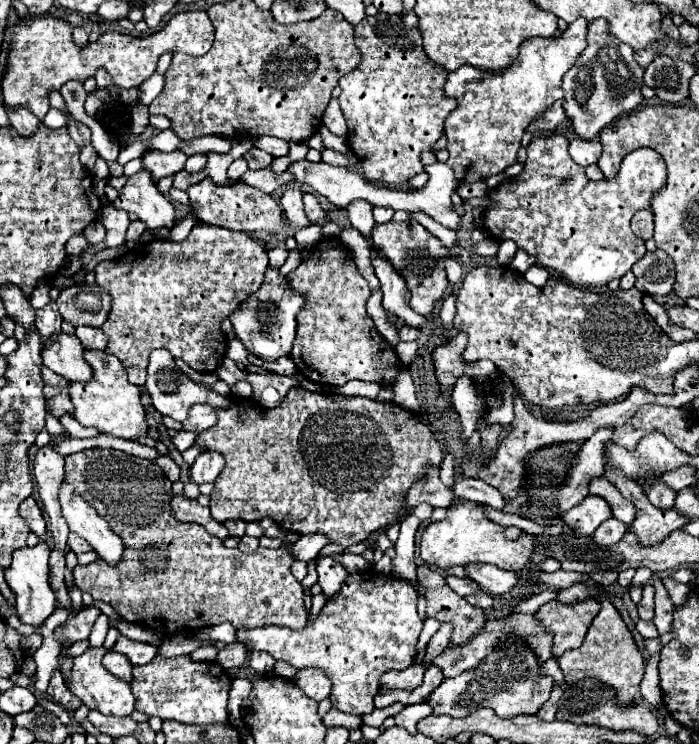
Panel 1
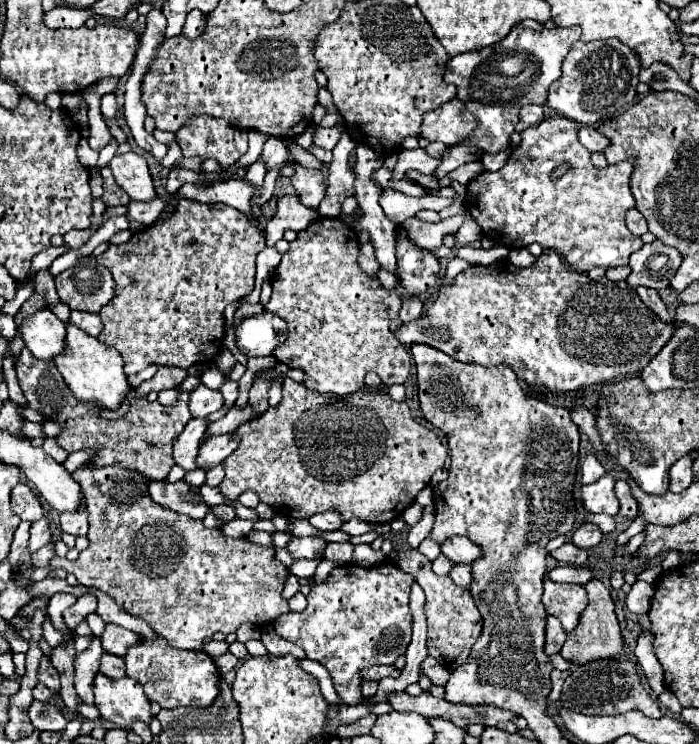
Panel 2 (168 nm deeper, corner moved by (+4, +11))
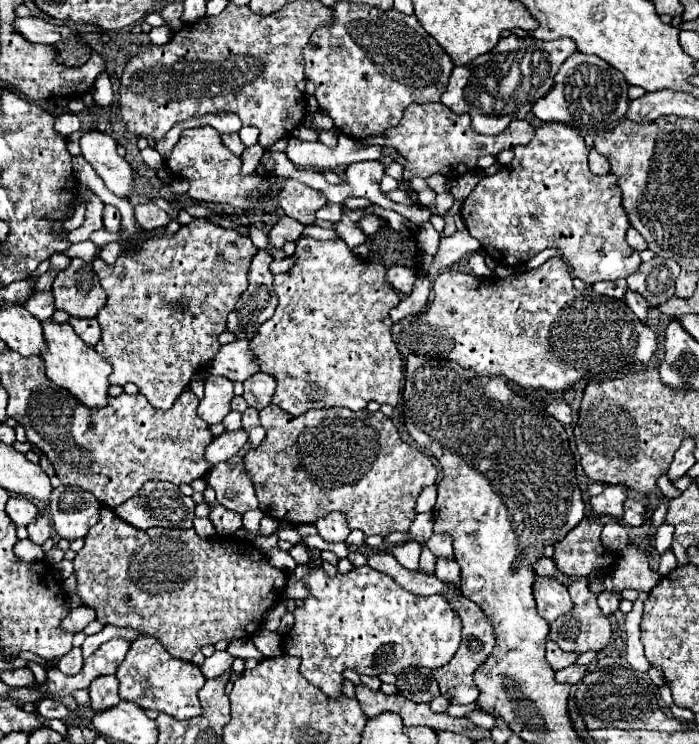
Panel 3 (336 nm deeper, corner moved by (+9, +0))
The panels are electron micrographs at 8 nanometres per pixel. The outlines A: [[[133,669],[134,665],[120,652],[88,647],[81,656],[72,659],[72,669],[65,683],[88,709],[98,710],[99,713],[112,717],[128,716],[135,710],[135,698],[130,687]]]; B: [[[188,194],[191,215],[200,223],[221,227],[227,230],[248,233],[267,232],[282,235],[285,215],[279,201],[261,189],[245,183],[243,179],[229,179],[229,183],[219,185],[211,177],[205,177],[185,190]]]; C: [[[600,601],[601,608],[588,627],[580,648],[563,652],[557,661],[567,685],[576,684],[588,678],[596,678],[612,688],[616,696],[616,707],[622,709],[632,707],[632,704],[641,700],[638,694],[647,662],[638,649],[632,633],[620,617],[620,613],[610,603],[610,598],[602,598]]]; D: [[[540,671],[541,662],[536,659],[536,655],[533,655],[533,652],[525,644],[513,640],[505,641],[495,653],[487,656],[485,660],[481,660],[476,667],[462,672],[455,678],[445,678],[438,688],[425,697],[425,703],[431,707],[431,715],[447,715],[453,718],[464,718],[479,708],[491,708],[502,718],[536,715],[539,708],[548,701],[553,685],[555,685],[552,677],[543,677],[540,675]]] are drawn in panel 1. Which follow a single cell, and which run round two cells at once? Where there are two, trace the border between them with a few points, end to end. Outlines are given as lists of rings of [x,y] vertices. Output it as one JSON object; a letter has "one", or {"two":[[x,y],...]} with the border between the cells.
{"A":{"two":[[108,651],[101,658],[101,663],[111,673],[129,683]]},"B":"one","C":"one","D":"one"}

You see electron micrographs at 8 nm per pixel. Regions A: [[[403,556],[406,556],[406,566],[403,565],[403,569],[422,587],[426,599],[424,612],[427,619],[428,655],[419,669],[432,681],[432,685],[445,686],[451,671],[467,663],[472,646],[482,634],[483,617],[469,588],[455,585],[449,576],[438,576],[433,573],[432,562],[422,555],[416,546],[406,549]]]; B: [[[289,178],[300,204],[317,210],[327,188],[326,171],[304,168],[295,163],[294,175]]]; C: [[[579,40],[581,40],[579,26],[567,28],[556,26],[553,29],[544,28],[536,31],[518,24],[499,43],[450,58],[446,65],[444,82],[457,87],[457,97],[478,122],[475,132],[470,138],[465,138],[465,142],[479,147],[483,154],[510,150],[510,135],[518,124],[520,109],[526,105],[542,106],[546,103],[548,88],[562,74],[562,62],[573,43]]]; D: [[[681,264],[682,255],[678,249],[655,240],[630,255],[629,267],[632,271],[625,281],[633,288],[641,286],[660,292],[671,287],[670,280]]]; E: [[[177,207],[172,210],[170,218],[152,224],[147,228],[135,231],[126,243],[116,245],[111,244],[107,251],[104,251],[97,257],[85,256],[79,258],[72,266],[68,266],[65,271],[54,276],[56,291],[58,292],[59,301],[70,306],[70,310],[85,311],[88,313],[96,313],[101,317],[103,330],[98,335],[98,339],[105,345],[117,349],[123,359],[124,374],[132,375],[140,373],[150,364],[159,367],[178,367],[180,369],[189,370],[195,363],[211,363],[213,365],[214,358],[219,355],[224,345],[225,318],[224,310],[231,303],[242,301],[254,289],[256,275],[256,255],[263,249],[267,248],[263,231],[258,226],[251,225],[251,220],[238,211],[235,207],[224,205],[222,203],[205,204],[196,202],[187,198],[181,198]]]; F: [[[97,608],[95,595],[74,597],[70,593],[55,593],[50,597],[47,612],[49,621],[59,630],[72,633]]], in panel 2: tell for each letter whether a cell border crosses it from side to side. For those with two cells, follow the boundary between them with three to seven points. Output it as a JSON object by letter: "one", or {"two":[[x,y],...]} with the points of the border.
{"A":{"two":[[427,655],[430,654],[450,672]]},"B":"one","C":"one","D":"one","E":{"two":[[96,257],[108,270],[114,282],[113,295],[99,313]]},"F":{"two":[[77,598],[61,614],[67,630]]}}

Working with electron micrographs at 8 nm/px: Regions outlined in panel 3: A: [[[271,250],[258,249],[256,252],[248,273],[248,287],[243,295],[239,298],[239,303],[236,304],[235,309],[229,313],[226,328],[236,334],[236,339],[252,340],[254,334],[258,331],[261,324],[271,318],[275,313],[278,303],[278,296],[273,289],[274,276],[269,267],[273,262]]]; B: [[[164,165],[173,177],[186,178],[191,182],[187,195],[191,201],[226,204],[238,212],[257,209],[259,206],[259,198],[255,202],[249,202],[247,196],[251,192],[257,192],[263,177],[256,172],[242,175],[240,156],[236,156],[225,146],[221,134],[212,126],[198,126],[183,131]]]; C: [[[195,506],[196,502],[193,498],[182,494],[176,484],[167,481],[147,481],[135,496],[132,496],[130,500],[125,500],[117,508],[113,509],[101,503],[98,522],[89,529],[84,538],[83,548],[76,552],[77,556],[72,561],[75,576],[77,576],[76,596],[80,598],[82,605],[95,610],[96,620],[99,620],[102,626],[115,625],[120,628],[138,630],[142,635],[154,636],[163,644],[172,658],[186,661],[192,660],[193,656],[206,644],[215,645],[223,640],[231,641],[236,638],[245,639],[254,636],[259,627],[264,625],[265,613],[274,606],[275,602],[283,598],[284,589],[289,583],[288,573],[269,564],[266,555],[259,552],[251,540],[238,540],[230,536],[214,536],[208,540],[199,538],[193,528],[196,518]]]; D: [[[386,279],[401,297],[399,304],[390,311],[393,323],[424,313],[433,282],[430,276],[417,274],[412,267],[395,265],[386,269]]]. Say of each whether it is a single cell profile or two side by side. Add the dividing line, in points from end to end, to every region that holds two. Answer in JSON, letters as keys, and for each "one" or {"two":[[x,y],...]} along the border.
{"A":"one","B":"one","C":{"two":[[114,509],[114,512],[120,518],[135,527],[166,526],[192,528]]},"D":{"two":[[417,274],[410,292],[401,298]]}}

